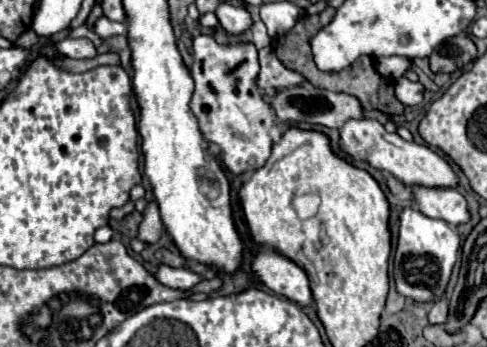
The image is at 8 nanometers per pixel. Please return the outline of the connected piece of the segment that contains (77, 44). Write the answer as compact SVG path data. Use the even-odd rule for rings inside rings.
M68 37L60 43L56 43L56 49L66 55L66 57L72 57L72 59L92 59L96 57L96 47L90 39L74 39L74 37Z

